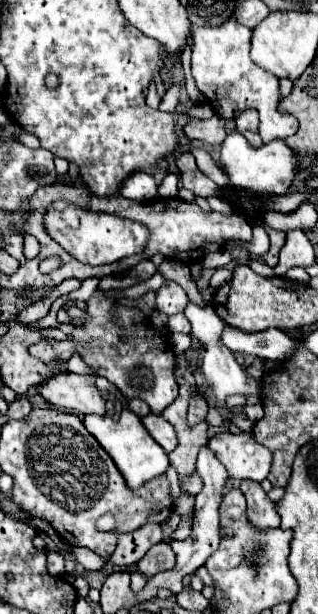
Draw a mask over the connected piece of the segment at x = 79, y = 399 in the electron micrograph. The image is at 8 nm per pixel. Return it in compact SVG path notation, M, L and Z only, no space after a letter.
M59 373L37 385L37 393L51 405L81 415L105 415L105 398L96 387L93 375Z

